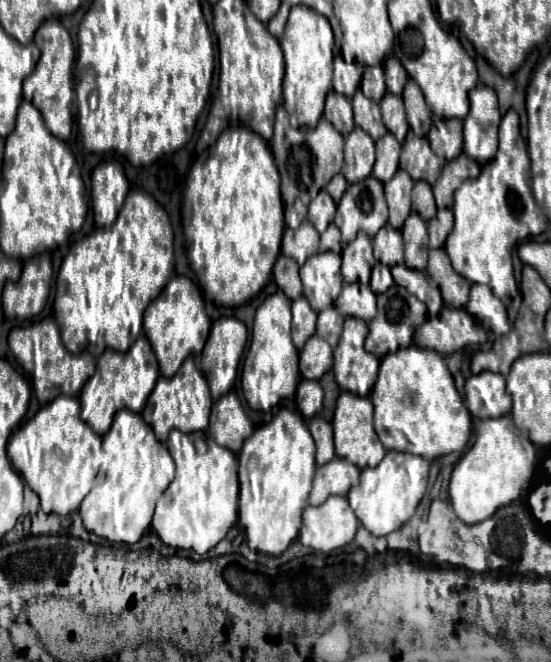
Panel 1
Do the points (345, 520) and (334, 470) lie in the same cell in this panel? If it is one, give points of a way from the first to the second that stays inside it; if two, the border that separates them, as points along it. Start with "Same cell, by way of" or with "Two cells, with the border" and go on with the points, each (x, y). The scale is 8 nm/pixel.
Two cells, with the border (308, 505), (322, 505), (330, 496), (340, 496)

